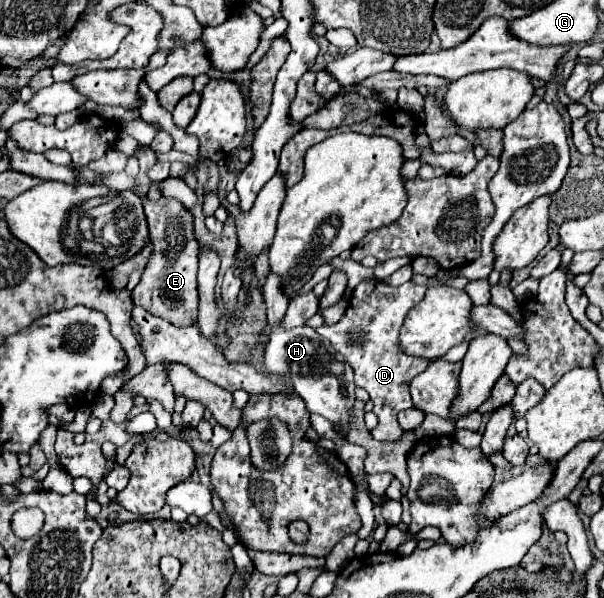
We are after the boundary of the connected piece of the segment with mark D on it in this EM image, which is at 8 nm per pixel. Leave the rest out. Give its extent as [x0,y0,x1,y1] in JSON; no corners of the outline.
[316,280,430,442]

